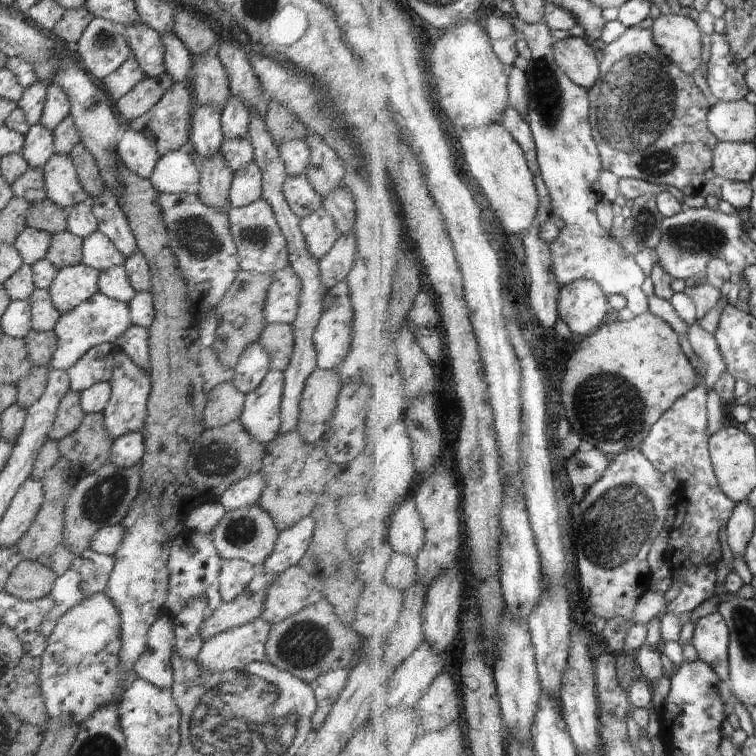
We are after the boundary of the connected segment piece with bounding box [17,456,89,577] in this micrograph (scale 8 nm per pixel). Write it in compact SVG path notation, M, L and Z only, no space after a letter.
M60 456L57 463L47 472L46 476L41 480L43 482L44 500L42 506L36 514L36 518L32 521L32 526L22 535L17 542L20 556L23 560L30 560L50 568L58 577L64 574L70 566L75 554L72 554L66 544L64 544L64 508L73 488L77 481L89 475L85 469L76 471L71 462Z

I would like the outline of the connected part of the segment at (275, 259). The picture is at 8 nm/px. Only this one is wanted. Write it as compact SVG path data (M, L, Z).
M260 198L245 207L233 206L228 212L228 222L238 249L240 271L273 274L289 264L286 239L282 236L274 211L266 199Z

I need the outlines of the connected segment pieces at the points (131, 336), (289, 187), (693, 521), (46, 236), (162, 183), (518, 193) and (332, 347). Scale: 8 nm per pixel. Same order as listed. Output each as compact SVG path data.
M130 325L115 342L116 348L127 354L136 366L148 371L150 364L150 343L148 330Z
M288 175L284 186L282 186L282 194L284 194L290 210L298 218L310 216L310 214L314 214L316 210L320 210L320 207L322 207L322 198L308 182L307 175Z
M697 370L700 374L700 384L678 400L677 404L670 409L660 422L654 426L650 436L646 438L640 450L650 458L650 462L654 462L658 470L662 470L664 474L670 470L676 470L678 476L682 478L682 485L685 489L677 495L676 503L679 505L679 513L676 516L673 526L670 528L668 553L674 577L684 580L684 586L681 593L668 606L668 612L680 614L687 617L692 610L696 610L700 604L704 604L706 600L710 600L718 590L718 574L720 574L720 566L722 566L722 556L724 556L724 546L720 540L722 528L728 525L730 519L734 516L737 509L737 502L734 502L724 490L715 470L713 455L711 454L711 436L708 434L708 392L710 387L706 384L705 373Z
M32 228L25 229L14 240L14 248L18 250L24 264L32 265L39 260L47 258L52 235L50 233Z
M189 148L161 156L149 179L153 187L162 194L197 195L200 190L200 173L194 165Z
M502 121L488 126L466 130L460 135L462 155L470 166L471 174L478 178L480 186L490 198L489 202L498 212L499 220L508 232L526 234L533 229L541 209L541 195L537 187L537 177L521 143Z
M346 280L339 282L327 290L323 298L322 316L313 334L314 350L317 356L317 368L322 370L336 370L344 362L350 352L353 337L354 310L352 310L351 292Z

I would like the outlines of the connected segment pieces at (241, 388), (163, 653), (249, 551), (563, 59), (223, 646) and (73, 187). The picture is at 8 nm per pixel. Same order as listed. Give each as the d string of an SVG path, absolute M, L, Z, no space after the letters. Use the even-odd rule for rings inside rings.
M259 341L246 346L234 368L231 382L238 392L249 393L256 390L269 371L269 356Z
M163 610L156 622L149 626L146 648L134 663L138 679L158 688L170 689L173 685L172 650L175 648L173 616Z
M258 503L225 512L211 532L212 544L221 559L240 559L255 567L262 564L274 552L278 536L279 530L272 517Z
M585 37L564 38L557 44L557 60L570 78L592 89L601 80L601 58Z
M258 617L256 620L237 626L228 632L221 632L203 642L202 650L196 658L196 666L203 668L206 674L218 674L229 670L241 671L253 662L266 662L265 644L269 640L271 624Z
M54 153L43 166L47 198L60 208L69 209L90 201L89 194L78 180L70 155Z

